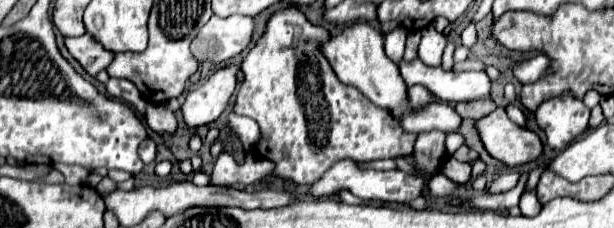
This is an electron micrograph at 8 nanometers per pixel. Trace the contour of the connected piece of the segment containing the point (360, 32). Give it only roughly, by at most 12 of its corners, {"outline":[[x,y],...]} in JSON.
{"outline":[[356,22],[322,44],[336,76],[406,132],[456,132],[446,102],[410,106],[384,38]]}

